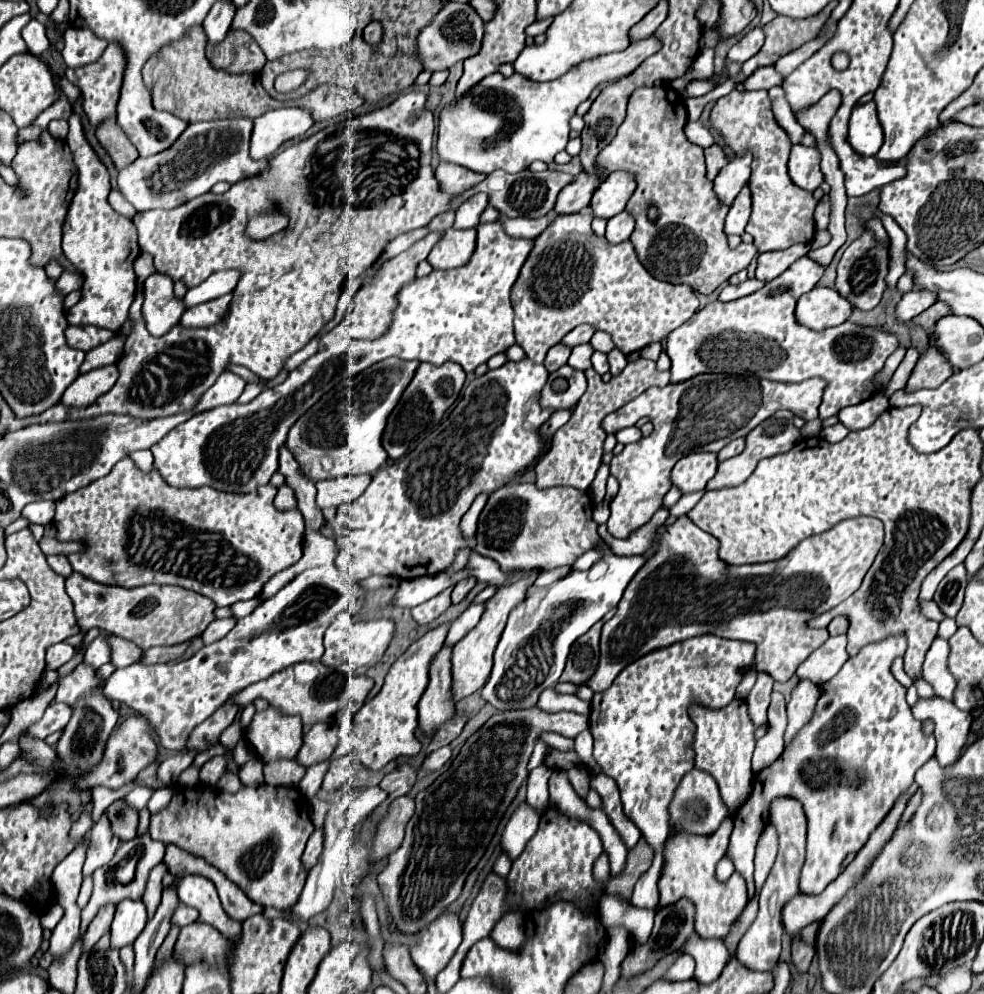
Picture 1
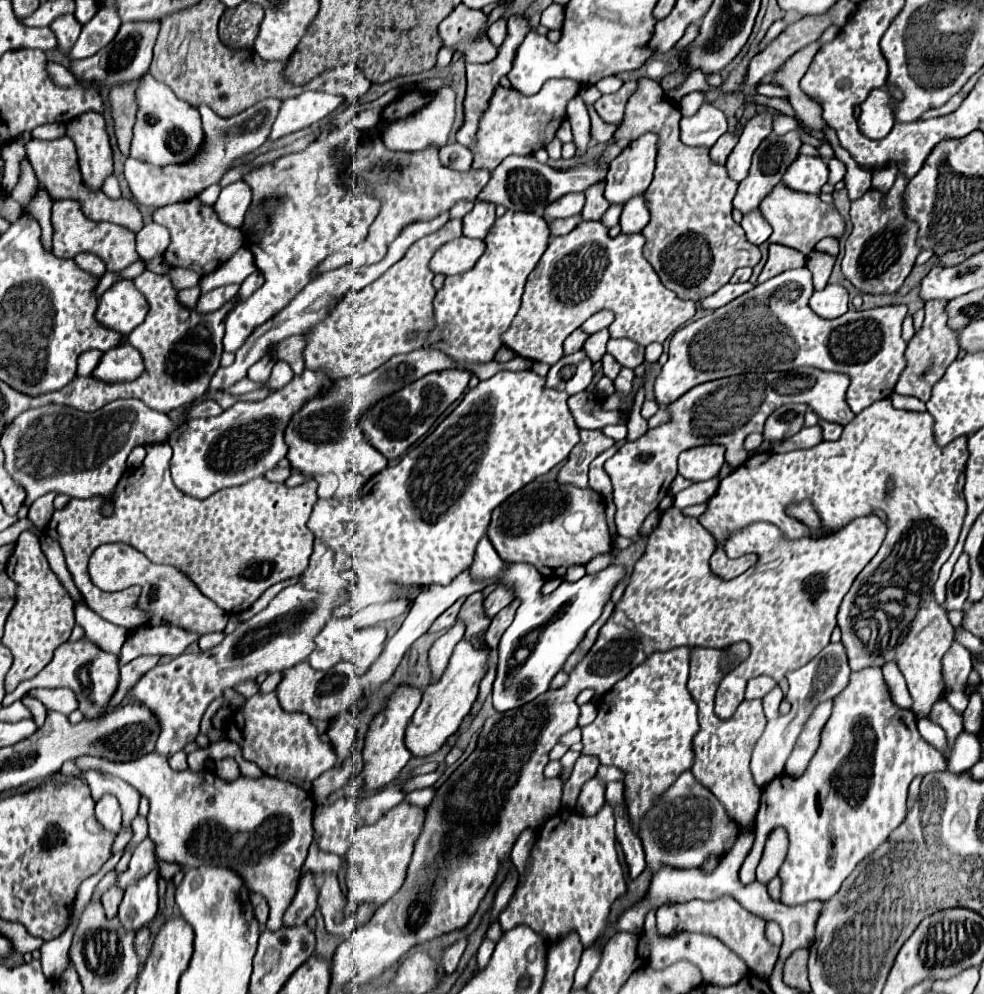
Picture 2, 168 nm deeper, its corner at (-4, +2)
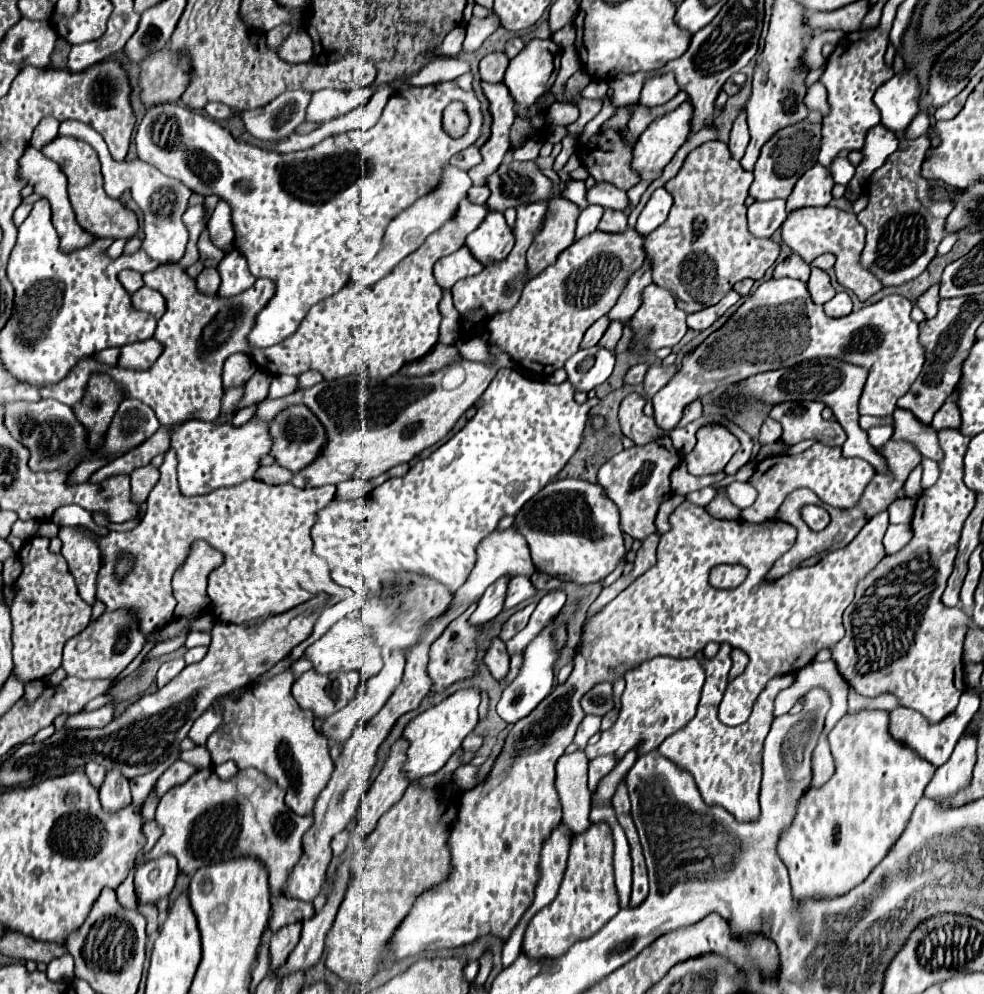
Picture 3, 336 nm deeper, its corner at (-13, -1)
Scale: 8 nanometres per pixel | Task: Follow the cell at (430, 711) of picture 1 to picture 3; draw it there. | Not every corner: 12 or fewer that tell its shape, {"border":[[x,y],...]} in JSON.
{"border":[[500,578],[482,594],[470,616],[486,624],[502,612],[510,578]]}

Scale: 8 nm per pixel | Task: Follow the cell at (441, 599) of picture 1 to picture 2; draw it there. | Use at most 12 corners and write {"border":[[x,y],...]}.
{"border":[[459,598],[443,615],[435,619],[429,631],[441,631],[455,623],[459,607],[465,601]]}

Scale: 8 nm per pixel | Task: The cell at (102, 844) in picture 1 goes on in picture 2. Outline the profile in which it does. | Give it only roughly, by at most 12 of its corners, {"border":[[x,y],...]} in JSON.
{"border":[[103,795],[95,805],[95,817],[107,831],[121,829],[117,797]]}

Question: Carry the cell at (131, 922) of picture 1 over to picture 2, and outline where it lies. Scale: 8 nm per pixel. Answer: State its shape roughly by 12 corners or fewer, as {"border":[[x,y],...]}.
{"border":[[153,869],[125,889],[119,921],[125,931],[139,931],[157,913]]}

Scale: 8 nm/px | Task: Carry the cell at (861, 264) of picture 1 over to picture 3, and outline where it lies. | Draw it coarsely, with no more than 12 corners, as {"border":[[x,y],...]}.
{"border":[[928,134],[864,182],[862,266],[884,286],[926,270],[952,200],[920,174]]}

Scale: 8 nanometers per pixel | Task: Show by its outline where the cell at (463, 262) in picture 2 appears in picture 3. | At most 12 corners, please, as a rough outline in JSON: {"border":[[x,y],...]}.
{"border":[[462,246],[434,264],[442,290],[480,274],[484,266]]}

